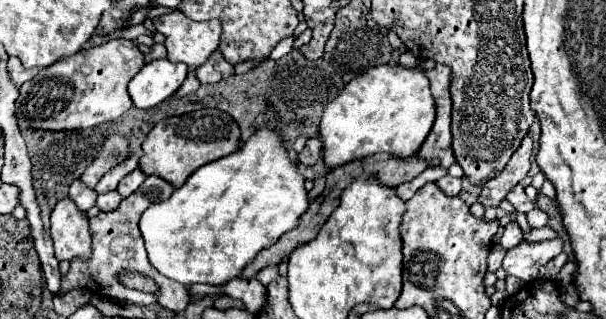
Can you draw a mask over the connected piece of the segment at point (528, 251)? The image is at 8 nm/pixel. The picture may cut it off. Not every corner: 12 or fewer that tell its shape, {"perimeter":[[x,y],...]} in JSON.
{"perimeter":[[561,239],[519,243],[509,249],[503,269],[529,283],[539,267],[559,255]]}

